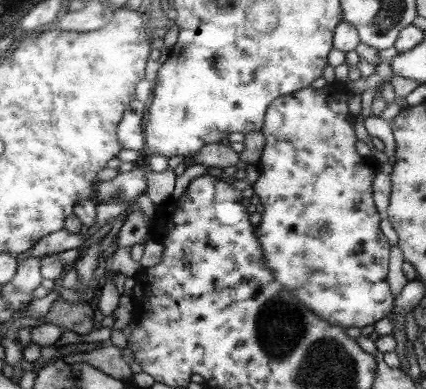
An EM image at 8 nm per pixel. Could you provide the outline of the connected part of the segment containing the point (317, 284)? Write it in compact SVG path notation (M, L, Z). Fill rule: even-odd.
M343 82L327 83L323 88L312 89L310 86L301 90L296 90L291 94L283 95L275 98L267 106L264 116L264 123L261 127L261 134L265 139L265 144L260 154L257 165L260 166L259 177L252 184L254 191L254 201L259 202L263 206L261 220L258 225L254 226L253 234L261 246L261 258L265 261L267 270L273 276L275 282L279 282L281 286L285 286L287 294L294 296L295 300L303 302L303 306L307 306L313 314L317 314L321 320L332 324L339 325L342 328L349 326L373 325L377 320L385 316L389 316L392 312L394 304L394 296L389 293L386 276L388 272L389 246L385 236L379 229L379 216L371 199L371 183L375 175L376 162L365 157L357 155L354 143L358 140L357 133L351 128L350 123L353 118L347 110L346 99L352 95L351 91Z

